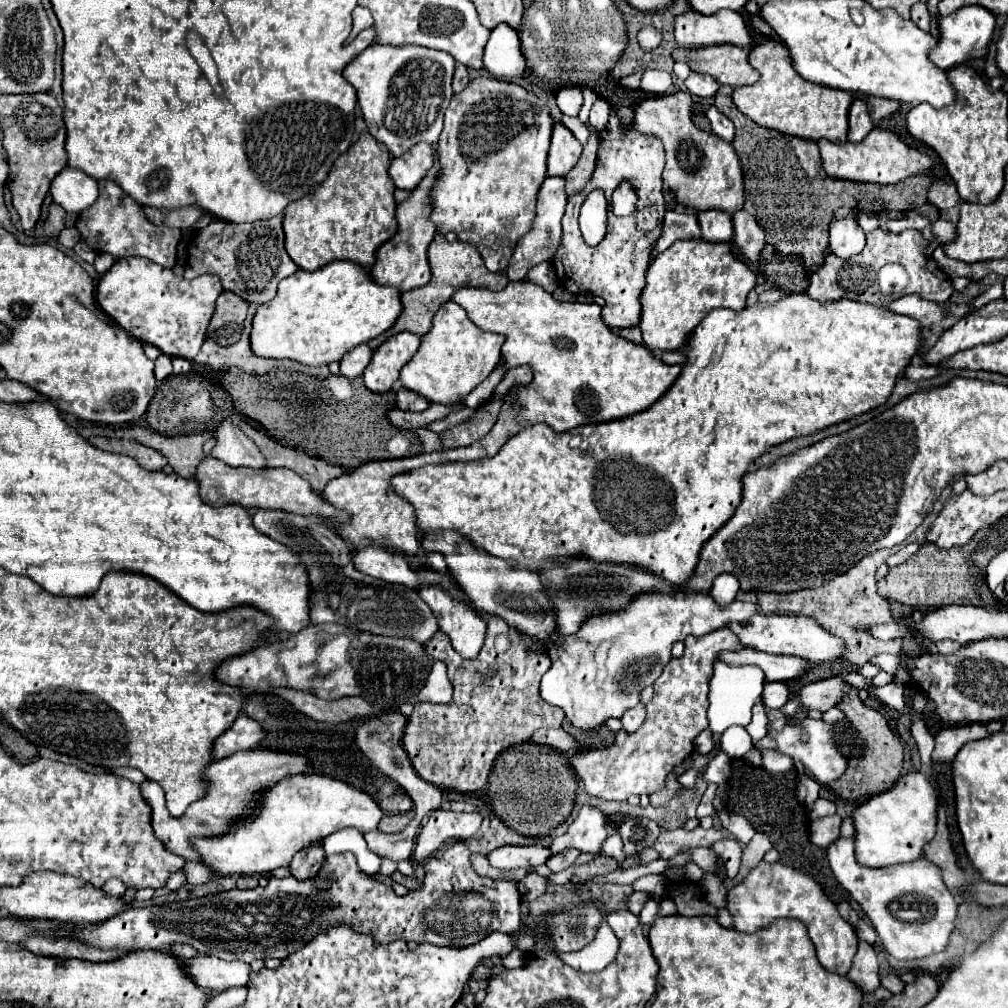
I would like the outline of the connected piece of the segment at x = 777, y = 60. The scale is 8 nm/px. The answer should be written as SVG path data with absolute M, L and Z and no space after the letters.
M767 40L763 44L757 44L751 50L749 64L761 76L753 86L733 90L735 106L747 118L751 118L763 128L771 128L783 134L791 134L791 136L799 136L815 142L821 138L839 142L839 144L847 142L847 112L853 102L853 94L847 94L845 90L813 84L801 78L795 72L791 64L791 56L787 52L789 50L777 40Z

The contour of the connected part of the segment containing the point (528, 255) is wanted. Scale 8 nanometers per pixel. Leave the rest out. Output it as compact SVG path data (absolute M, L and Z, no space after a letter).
M545 178L539 194L537 194L537 218L533 222L533 228L529 234L525 234L521 238L521 242L517 242L515 252L513 252L513 260L509 262L507 274L511 282L523 280L529 272L529 268L537 266L539 262L545 260L553 260L559 242L561 242L561 218L565 214L565 206L567 206L567 194L565 194L565 180L563 178Z

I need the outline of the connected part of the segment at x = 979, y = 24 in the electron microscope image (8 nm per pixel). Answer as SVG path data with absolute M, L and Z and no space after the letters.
M965 6L965 8L957 10L955 14L949 14L947 18L939 18L939 26L941 26L941 38L939 38L939 44L931 52L929 58L939 68L951 70L959 64L965 64L967 60L983 58L989 52L989 44L991 44L993 34L995 34L997 18L993 12L985 10L983 6Z

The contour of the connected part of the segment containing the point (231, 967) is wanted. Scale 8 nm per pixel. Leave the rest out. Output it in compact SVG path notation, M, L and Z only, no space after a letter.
M195 956L185 960L191 978L197 978L199 986L211 992L221 992L233 986L247 986L251 966L241 960L219 960L215 956Z

